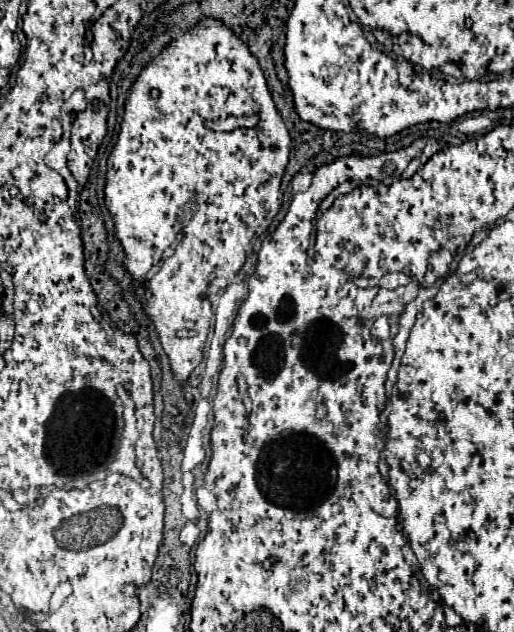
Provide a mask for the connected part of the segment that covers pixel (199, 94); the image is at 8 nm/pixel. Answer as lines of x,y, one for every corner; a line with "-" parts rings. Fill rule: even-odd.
205,17
187,27
163,47
131,85
119,139
107,159
105,207
113,217
115,237
123,245
123,265
131,281
145,285
151,293
147,305
155,307
171,329
195,331
201,339
207,339
213,317
211,297
217,297
239,273
257,227
269,217
271,207
277,205
290,143
259,63
221,19
-
251,113
259,117
255,131
217,133
203,125
205,119

